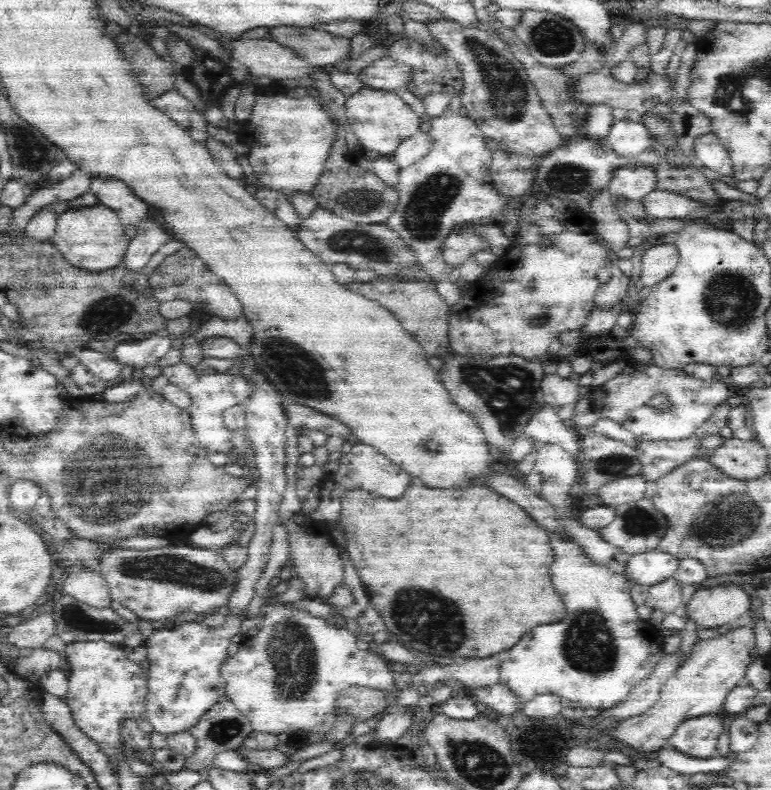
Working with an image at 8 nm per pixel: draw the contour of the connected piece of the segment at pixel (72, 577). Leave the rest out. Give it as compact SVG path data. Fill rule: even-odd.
M82 570L82 572L68 574L68 578L64 580L62 592L64 596L70 596L72 600L78 600L94 610L112 606L110 588L106 584L106 578L102 578L102 574L94 570Z

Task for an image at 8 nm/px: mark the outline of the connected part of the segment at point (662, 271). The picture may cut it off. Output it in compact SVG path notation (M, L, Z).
M672 244L652 246L650 250L646 250L642 258L642 274L638 282L642 282L648 288L654 288L672 274L676 264L678 264L678 252Z

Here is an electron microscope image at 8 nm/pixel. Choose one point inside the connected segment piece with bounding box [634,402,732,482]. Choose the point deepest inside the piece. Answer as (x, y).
(657, 457)

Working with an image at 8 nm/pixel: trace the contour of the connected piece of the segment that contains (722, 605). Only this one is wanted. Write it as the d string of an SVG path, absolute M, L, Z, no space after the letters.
M736 584L716 586L716 588L698 588L698 592L682 604L680 614L690 618L700 630L720 628L732 624L736 618L750 614L752 598Z

